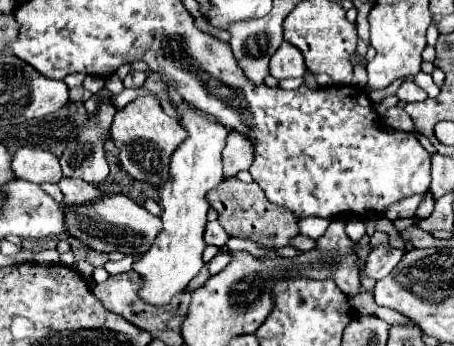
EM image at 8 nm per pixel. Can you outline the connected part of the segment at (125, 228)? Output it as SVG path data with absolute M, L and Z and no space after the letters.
M105 194L103 198L99 198L99 202L91 206L75 206L75 210L67 210L63 206L63 210L65 210L63 222L67 222L67 234L99 252L119 250L129 256L145 254L151 248L155 236L163 230L159 216L149 214L143 206L135 204L125 194Z

